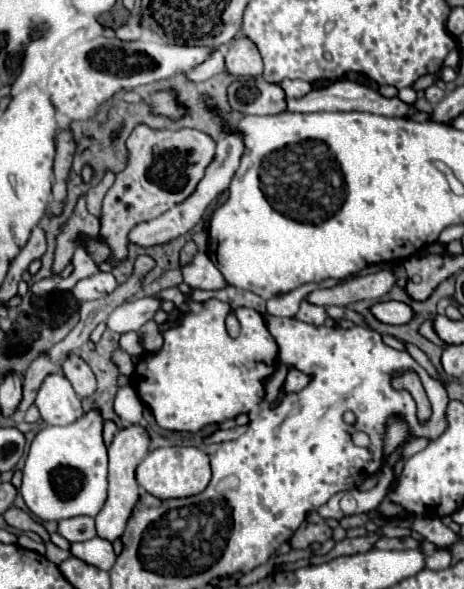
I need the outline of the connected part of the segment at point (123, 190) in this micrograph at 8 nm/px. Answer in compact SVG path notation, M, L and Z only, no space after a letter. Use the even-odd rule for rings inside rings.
M138 126L130 134L126 146L130 152L130 162L126 170L116 176L116 182L106 192L102 202L102 218L100 218L102 222L100 236L106 238L106 242L114 252L114 258L118 258L120 262L128 254L126 250L128 232L136 224L160 216L162 212L170 210L174 204L180 204L184 198L188 198L188 194L192 194L208 162L212 162L214 158L216 142L208 134L198 130L172 132L172 130L150 130L148 126ZM161 186L170 194L155 194L157 187Z

